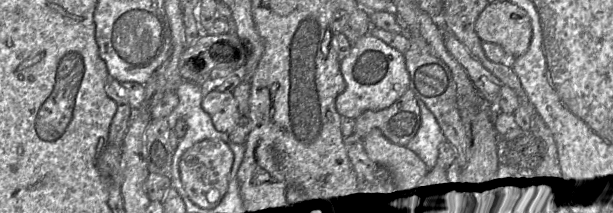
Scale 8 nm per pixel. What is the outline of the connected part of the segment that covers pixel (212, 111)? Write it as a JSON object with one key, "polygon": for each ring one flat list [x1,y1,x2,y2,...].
{"polygon":[[208,87,202,100,202,108,211,117,215,129,229,134,240,122,238,104,232,92,221,92]]}

